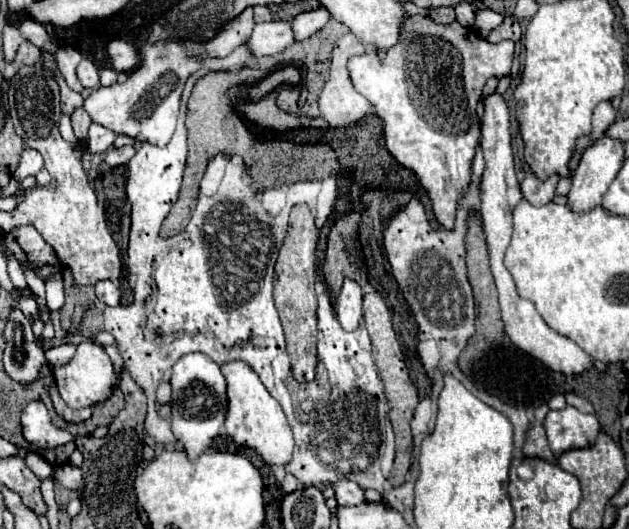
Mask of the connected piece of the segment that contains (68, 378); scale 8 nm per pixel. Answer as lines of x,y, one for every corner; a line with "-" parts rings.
81,342
77,346
73,360
63,368
53,368
53,374
55,374
55,382
57,382
61,398
71,408
85,408
91,404
99,404
103,400
107,400
115,388
113,362
109,360
109,356
103,352
101,346
91,344
91,342

